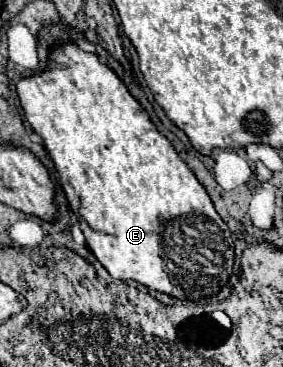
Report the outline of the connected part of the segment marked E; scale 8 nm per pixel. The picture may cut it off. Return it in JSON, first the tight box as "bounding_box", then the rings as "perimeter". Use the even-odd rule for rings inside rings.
{"bounding_box":[17,43,233,301],"perimeter":[[[63,43],[63,45],[55,45],[53,51],[49,53],[49,61],[45,65],[45,69],[35,71],[29,77],[21,77],[17,81],[17,93],[19,93],[19,101],[23,107],[23,113],[29,121],[29,125],[33,127],[33,131],[43,139],[45,149],[49,151],[55,169],[59,173],[59,183],[65,191],[65,197],[69,201],[71,211],[75,211],[79,215],[79,225],[81,231],[85,235],[87,247],[93,251],[93,255],[97,257],[97,261],[109,271],[109,275],[113,279],[121,279],[121,281],[139,281],[149,289],[173,295],[177,299],[187,299],[187,301],[199,301],[205,299],[213,293],[217,293],[229,279],[231,271],[233,271],[233,235],[229,231],[229,227],[225,225],[225,221],[219,217],[219,213],[215,211],[205,187],[197,181],[197,177],[191,173],[191,169],[187,167],[187,163],[179,157],[179,153],[175,151],[175,147],[171,145],[171,141],[167,141],[167,137],[163,137],[153,121],[149,119],[147,111],[139,105],[139,101],[127,91],[125,83],[107,67],[99,61],[97,53],[87,53],[81,47],[77,47],[75,43]]]}

